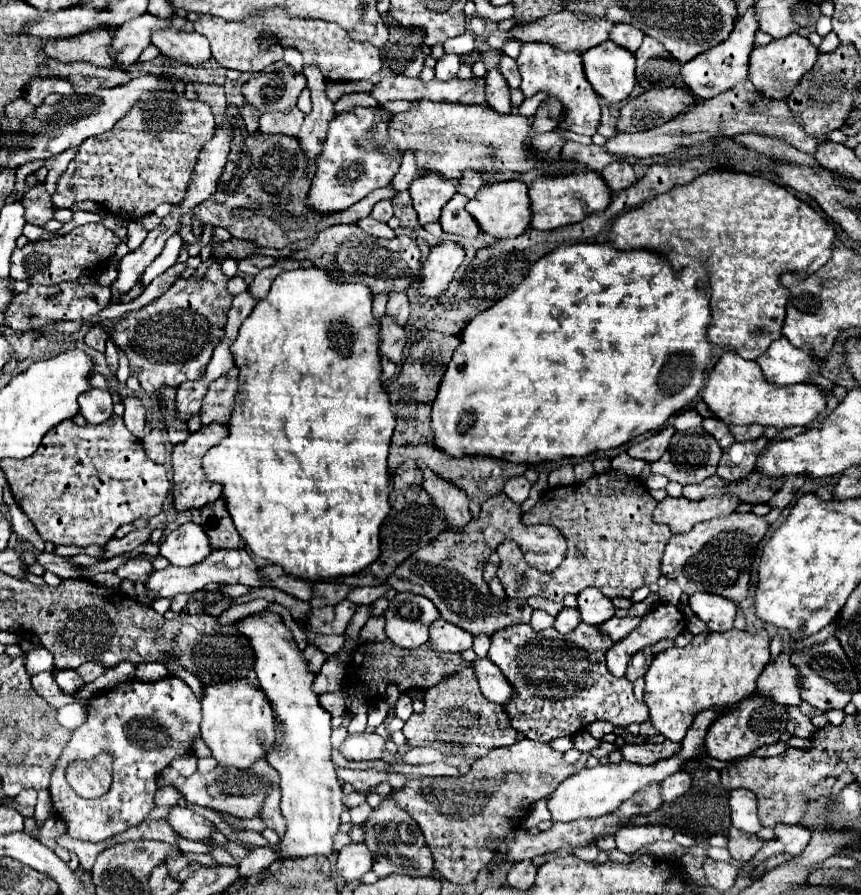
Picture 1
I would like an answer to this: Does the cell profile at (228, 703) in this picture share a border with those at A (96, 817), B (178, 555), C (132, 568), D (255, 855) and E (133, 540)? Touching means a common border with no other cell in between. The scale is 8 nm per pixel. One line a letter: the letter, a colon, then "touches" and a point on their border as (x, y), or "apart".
A: touches (201, 719)
B: apart
C: apart
D: apart
E: apart

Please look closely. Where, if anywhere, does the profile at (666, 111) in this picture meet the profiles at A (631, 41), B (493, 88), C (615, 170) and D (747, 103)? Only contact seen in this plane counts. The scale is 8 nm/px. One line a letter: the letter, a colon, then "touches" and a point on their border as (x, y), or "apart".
A: apart
B: apart
C: apart
D: touches (651, 127)

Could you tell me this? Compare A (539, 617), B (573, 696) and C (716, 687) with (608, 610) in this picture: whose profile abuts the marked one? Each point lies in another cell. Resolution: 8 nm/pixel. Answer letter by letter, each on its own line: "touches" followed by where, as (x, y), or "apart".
A: apart
B: touches (589, 624)
C: apart

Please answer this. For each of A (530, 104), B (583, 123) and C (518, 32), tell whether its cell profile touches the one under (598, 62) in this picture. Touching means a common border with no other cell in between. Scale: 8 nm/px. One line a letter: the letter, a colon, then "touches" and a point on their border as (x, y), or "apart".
A: apart
B: touches (588, 79)
C: touches (595, 45)

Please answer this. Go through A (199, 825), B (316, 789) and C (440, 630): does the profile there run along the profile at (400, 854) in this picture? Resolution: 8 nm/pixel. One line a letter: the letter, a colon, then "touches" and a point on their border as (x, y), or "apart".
A: apart
B: apart
C: apart

